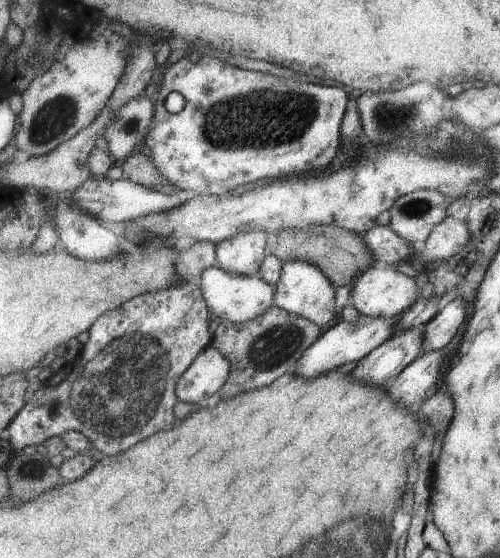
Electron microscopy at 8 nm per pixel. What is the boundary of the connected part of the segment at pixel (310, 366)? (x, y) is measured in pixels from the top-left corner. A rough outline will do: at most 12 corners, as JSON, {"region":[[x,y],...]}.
{"region":[[362,315],[326,331],[293,374],[317,379],[360,362],[401,316]]}

